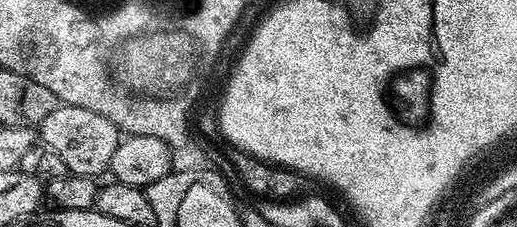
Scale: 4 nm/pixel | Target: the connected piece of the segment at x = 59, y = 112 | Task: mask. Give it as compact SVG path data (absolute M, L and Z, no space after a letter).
M63 104L57 105L56 110L50 112L50 116L46 116L46 120L38 127L39 141L58 154L59 159L66 164L69 174L100 176L103 170L105 173L112 165L112 157L121 137L120 129L106 120L106 116L98 116L98 112L89 112L87 108Z

